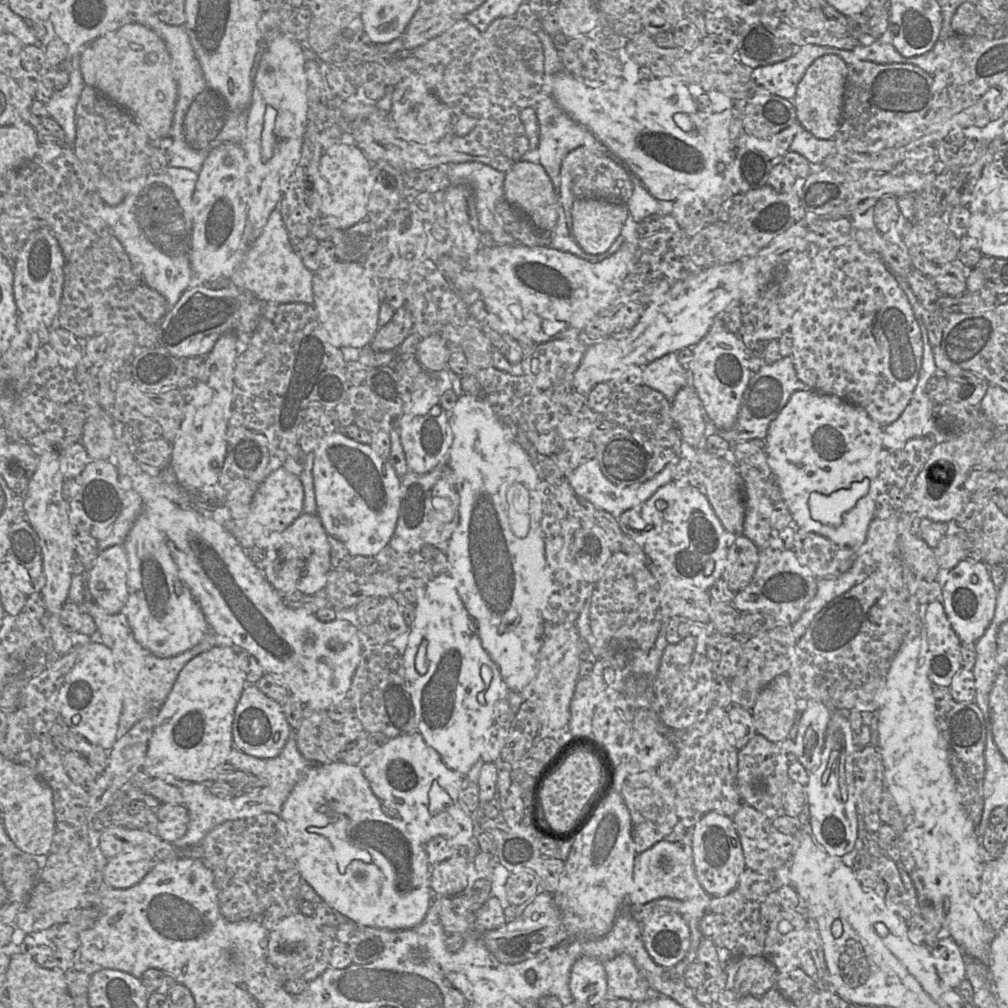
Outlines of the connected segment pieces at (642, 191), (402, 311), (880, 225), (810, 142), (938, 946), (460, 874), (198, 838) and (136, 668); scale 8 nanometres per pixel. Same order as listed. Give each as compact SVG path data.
M632 172L629 173L634 187L626 206L637 223L651 215L667 215L671 213L675 202L655 198L638 176Z
M404 305L396 310L387 325L378 329L370 346L375 351L396 351L412 333L414 333L413 317Z
M886 196L873 207L875 229L883 234L890 243L902 245L904 240L904 224L907 220L900 213L897 198Z
M801 126L790 145L790 151L803 155L813 167L820 167L835 151L835 141L819 139Z
M940 931L940 938L930 947L935 967L945 985L956 989L966 978L964 952L947 931Z
M456 855L431 868L431 890L435 897L462 894L468 885L468 860Z
M290 727L290 734L282 751L274 758L256 758L243 753L236 747L232 748L227 762L259 778L262 781L260 786L244 787L245 793L236 793L232 798L222 799L213 795L205 783L186 783L183 787L183 805L189 812L190 821L186 834L173 842L175 846L188 847L201 844L212 829L225 821L246 819L263 813L280 815L290 792L312 766L299 752L295 732Z
M86 568L82 573L83 599L78 605L83 612L92 616L97 625L97 638L111 649L118 668L124 674L124 701L117 732L118 739L137 722L159 710L169 696L180 671L190 660L215 646L234 647L235 645L230 638L214 634L209 630L200 643L179 655L165 658L151 653L136 640L128 618L123 612L109 613L97 604L89 588L90 570L91 568Z

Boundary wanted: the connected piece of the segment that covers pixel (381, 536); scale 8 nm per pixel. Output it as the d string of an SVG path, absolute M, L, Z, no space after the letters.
M342 432L324 434L312 463L316 514L330 538L342 543L352 557L376 556L389 543L398 521L401 502L401 477L388 459L380 457L370 444L360 443Z

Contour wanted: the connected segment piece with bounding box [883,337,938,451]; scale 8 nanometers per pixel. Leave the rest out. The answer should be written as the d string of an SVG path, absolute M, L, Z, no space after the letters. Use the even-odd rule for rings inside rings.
M922 337L922 340L922 366L911 400L898 419L883 426L883 447L888 451L903 449L911 439L924 438L927 434L937 432L937 405L929 398L926 386L938 374L938 368L929 337Z

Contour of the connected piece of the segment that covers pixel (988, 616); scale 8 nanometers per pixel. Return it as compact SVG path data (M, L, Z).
M960 561L949 571L948 579L942 588L943 607L954 632L962 643L980 639L990 625L996 608L998 589L994 586L989 566L981 562Z

